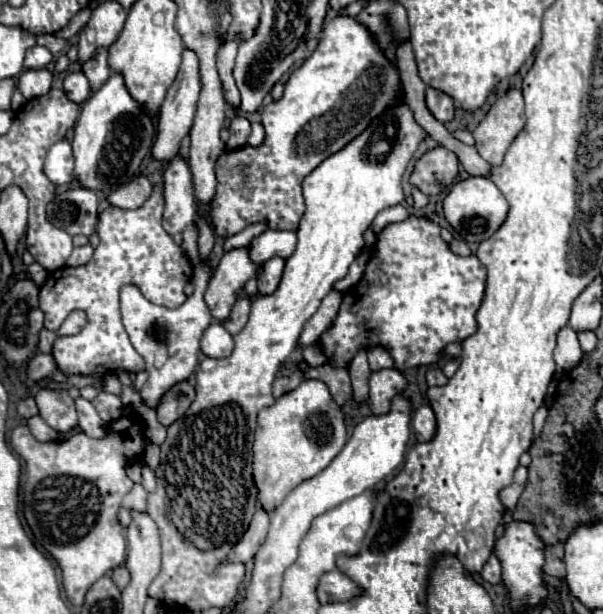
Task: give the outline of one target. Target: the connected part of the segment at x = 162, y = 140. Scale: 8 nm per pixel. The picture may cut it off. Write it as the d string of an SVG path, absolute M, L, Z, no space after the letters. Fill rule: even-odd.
M184 49L182 53L182 65L178 71L176 81L172 83L172 87L166 93L166 99L160 107L158 113L158 127L156 127L156 141L152 147L152 157L156 161L170 161L174 159L174 155L178 155L180 151L180 143L182 139L188 135L192 121L194 121L194 113L196 113L196 103L198 103L198 93L200 93L200 77L198 77L198 59L192 51Z

